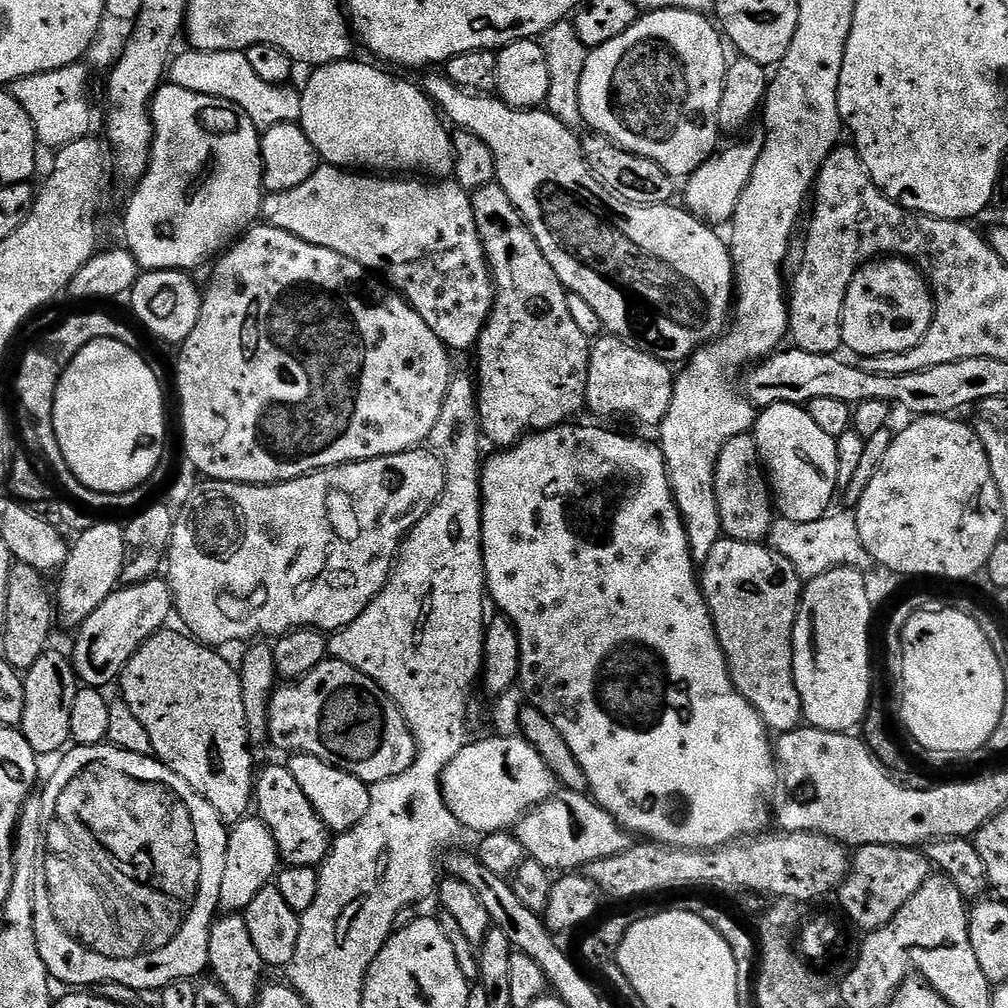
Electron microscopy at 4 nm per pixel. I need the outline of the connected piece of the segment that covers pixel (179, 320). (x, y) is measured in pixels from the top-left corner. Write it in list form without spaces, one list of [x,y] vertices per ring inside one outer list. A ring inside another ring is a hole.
[[[158,270],[157,272],[141,271],[130,293],[132,300],[132,312],[144,323],[148,332],[153,332],[160,340],[168,344],[179,346],[198,326],[198,314],[202,310],[201,285],[196,285],[191,280],[187,271],[175,272],[174,270]]]

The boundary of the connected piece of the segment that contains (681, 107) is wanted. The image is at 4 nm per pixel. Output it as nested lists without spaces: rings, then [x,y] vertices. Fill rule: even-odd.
[[[673,8],[644,12],[626,34],[618,34],[618,38],[589,51],[580,83],[584,124],[610,138],[619,148],[658,162],[674,178],[691,176],[712,159],[718,148],[716,139],[722,133],[722,86],[730,63],[729,57],[724,57],[723,43],[721,29],[700,12]]]

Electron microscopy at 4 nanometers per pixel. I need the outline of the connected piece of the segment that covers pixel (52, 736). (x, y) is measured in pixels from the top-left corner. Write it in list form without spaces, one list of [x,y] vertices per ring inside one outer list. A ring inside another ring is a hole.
[[[46,650],[38,658],[38,662],[34,662],[34,666],[30,666],[23,673],[26,710],[22,710],[22,722],[18,727],[26,742],[30,742],[40,758],[50,755],[51,752],[63,753],[69,747],[72,740],[70,714],[74,711],[74,698],[82,687],[71,659],[65,653],[63,656],[60,652],[52,651]]]

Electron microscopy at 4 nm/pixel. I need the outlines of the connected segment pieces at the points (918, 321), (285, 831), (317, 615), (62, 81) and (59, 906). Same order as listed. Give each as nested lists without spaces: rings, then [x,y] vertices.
[[[877,258],[856,271],[854,282],[850,282],[850,290],[846,294],[844,313],[842,314],[843,347],[857,352],[860,358],[878,356],[898,356],[908,352],[930,330],[930,322],[934,315],[932,290],[928,286],[920,269],[915,264],[899,258]]]
[[[272,764],[256,778],[254,808],[259,819],[272,831],[280,851],[280,859],[293,868],[316,868],[323,864],[332,846],[333,833],[318,818],[318,810],[310,806],[310,798],[302,794],[302,786],[294,782],[294,774],[283,764]]]
[[[421,446],[413,448],[410,452],[403,452],[402,454],[390,454],[389,456],[383,456],[382,458],[374,458],[373,460],[356,460],[353,464],[340,464],[337,468],[323,468],[320,472],[309,472],[306,476],[299,476],[293,480],[283,480],[281,484],[235,484],[234,482],[226,482],[225,480],[210,480],[205,479],[204,484],[200,484],[192,492],[192,497],[184,504],[184,509],[178,512],[175,517],[172,526],[172,540],[168,543],[168,550],[166,553],[166,579],[169,584],[172,585],[172,598],[174,601],[175,611],[178,616],[184,619],[183,627],[187,629],[189,633],[195,639],[199,640],[201,644],[205,646],[221,646],[220,644],[236,644],[239,640],[243,642],[252,642],[257,638],[279,638],[286,633],[291,632],[298,628],[316,628],[319,632],[325,634],[331,634],[340,631],[341,628],[350,626],[350,622],[354,622],[363,614],[366,610],[366,606],[370,606],[370,602],[374,602],[374,598],[378,593],[388,585],[388,577],[392,575],[393,567],[398,559],[398,553],[400,551],[400,545],[403,544],[405,536],[408,531],[417,524],[422,517],[424,517],[433,506],[438,502],[438,498],[444,492],[446,486],[446,474],[444,473],[444,461],[436,455],[435,452],[429,450],[427,447]]]
[[[81,62],[54,71],[39,72],[11,85],[11,94],[32,119],[41,145],[59,150],[70,142],[85,139],[91,133],[90,74],[85,66]]]
[[[105,742],[73,747],[64,758],[44,788],[42,836],[46,841],[47,855],[49,852],[57,864],[50,865],[48,873],[37,879],[34,890],[34,930],[38,938],[38,954],[42,954],[42,962],[46,962],[49,977],[56,982],[61,980],[64,984],[76,984],[72,986],[121,984],[130,986],[137,994],[155,993],[175,980],[199,977],[199,972],[208,968],[210,930],[218,916],[222,873],[226,871],[229,829],[224,819],[217,814],[214,806],[210,806],[210,802],[206,802],[206,798],[198,796],[185,780],[178,778],[178,774],[174,774],[174,770],[156,759],[155,755],[130,754]]]

